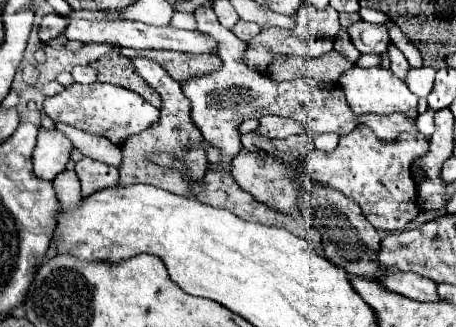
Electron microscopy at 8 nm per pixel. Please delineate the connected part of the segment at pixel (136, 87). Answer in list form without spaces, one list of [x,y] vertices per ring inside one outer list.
[[[110,51],[104,57],[100,57],[98,61],[94,61],[94,69],[98,71],[98,81],[130,89],[160,109],[160,105],[162,105],[160,95],[134,71],[134,65],[128,57],[120,55],[116,51]]]

